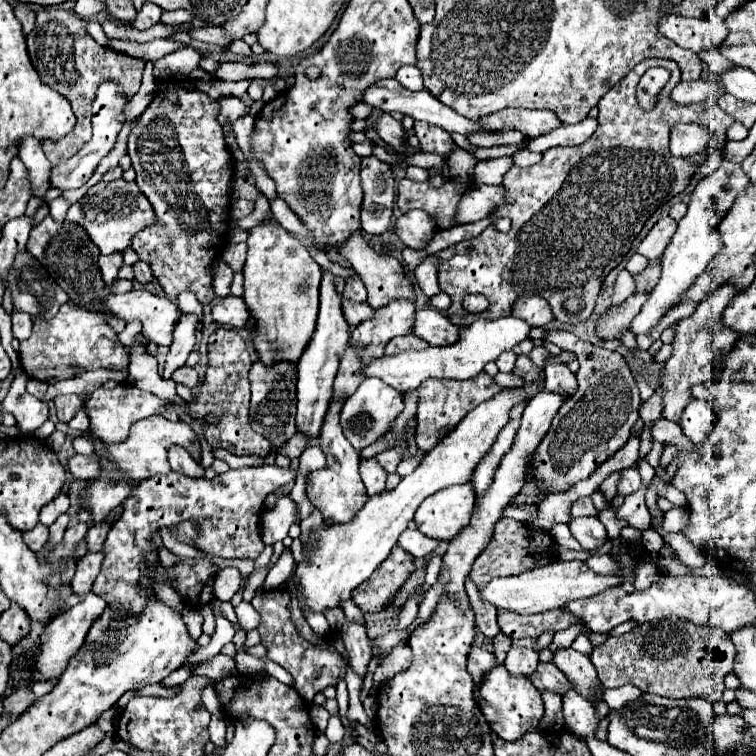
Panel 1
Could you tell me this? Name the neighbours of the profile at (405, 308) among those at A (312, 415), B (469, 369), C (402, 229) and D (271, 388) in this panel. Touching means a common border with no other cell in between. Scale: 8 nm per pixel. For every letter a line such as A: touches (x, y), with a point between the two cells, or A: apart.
A: touches (349, 335)
B: touches (372, 358)
C: apart
D: apart

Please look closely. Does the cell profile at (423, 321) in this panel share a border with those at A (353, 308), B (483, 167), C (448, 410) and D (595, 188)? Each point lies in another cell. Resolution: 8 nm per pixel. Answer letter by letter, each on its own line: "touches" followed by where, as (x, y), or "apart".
A: apart
B: apart
C: apart
D: touches (450, 319)

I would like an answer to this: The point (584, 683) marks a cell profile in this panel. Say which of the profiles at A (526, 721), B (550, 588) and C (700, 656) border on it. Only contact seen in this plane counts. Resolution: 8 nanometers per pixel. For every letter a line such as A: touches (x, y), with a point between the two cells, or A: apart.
A: apart
B: apart
C: touches (594, 668)

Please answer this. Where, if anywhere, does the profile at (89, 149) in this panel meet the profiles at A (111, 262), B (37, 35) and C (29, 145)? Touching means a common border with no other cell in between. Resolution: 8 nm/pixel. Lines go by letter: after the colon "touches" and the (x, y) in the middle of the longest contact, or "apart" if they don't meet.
A: apart
B: touches (91, 116)
C: touches (49, 176)

